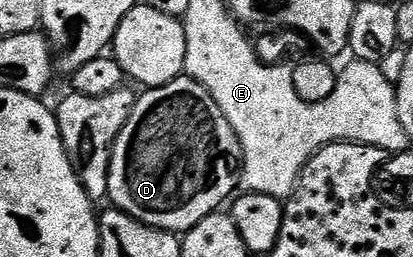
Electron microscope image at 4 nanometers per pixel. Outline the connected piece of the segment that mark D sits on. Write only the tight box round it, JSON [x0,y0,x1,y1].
[108,74,242,234]

